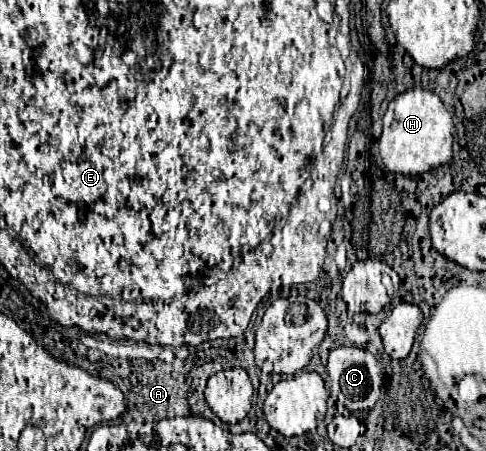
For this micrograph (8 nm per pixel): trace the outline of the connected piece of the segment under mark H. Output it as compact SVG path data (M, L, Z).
M413 88L395 96L383 116L383 134L379 138L385 168L395 174L415 176L447 164L453 156L453 130L451 114L435 92Z

